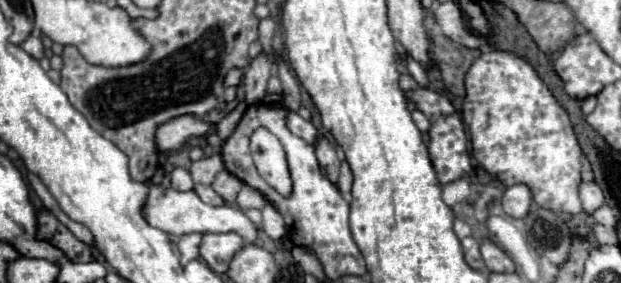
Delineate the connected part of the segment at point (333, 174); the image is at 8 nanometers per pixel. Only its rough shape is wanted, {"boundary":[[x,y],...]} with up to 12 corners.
{"boundary":[[318,138],[316,156],[336,184],[340,160],[328,138]]}

